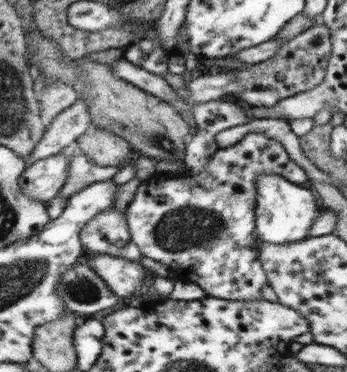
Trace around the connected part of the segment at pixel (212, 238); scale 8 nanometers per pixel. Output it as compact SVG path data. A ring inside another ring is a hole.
M249 132L236 144L227 148L217 149L217 152L215 152L211 158L211 162L207 164L207 168L201 170L202 172L200 174L191 175L185 171L186 169L182 171L182 176L179 176L179 174L155 174L151 179L143 181L142 184L137 187L137 192L133 200L131 200L129 206L124 210L127 216L127 224L129 224L132 242L141 249L141 256L147 256L147 258L151 258L151 260L162 262L173 272L177 270L184 272L185 282L198 284L209 297L223 298L223 300L261 300L261 290L263 290L265 286L268 286L268 282L267 275L261 266L261 262L259 262L259 252L257 252L257 242L255 241L255 207L257 206L257 192L254 184L255 178L262 176L262 174L279 174L282 178L289 180L289 182L301 185L301 183L308 180L305 170L299 167L299 165L287 155L283 144L267 137L264 133Z

